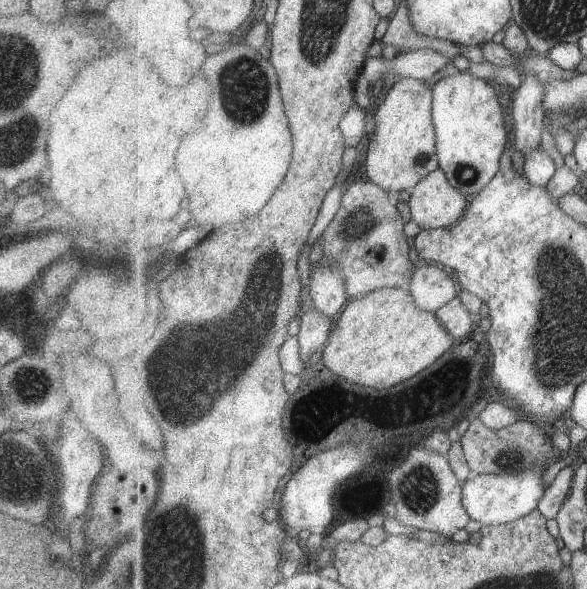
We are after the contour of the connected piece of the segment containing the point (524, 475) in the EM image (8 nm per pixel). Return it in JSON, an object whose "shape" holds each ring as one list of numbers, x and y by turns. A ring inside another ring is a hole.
{"shape":[[529,465,527,469,519,471,517,475,512,471,507,475,497,474,477,474,472,475,464,483,463,503,465,509,469,512,469,517,482,525,507,525,525,515,529,515,531,511,535,511,547,491,547,483,545,483,545,473,547,473,547,465]]}

